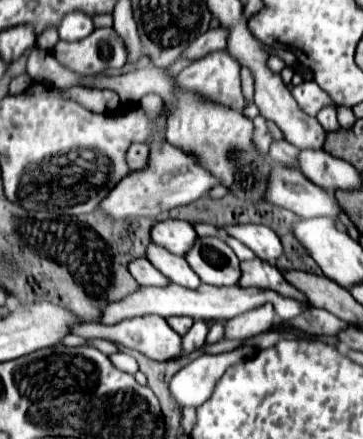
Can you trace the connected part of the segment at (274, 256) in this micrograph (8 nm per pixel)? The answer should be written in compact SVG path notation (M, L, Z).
M231 225L225 227L225 231L239 239L241 243L245 243L259 259L275 263L281 255L283 255L283 245L279 241L279 237L265 225Z

